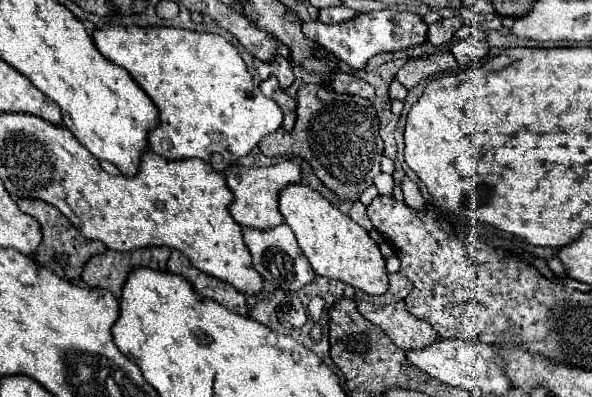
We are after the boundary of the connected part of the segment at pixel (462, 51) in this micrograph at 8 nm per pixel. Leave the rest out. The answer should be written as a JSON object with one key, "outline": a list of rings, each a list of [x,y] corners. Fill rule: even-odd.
{"outline":[[[470,35],[452,45],[452,53],[460,65],[484,59],[488,55],[488,51],[490,51],[490,47],[482,35]]]}

